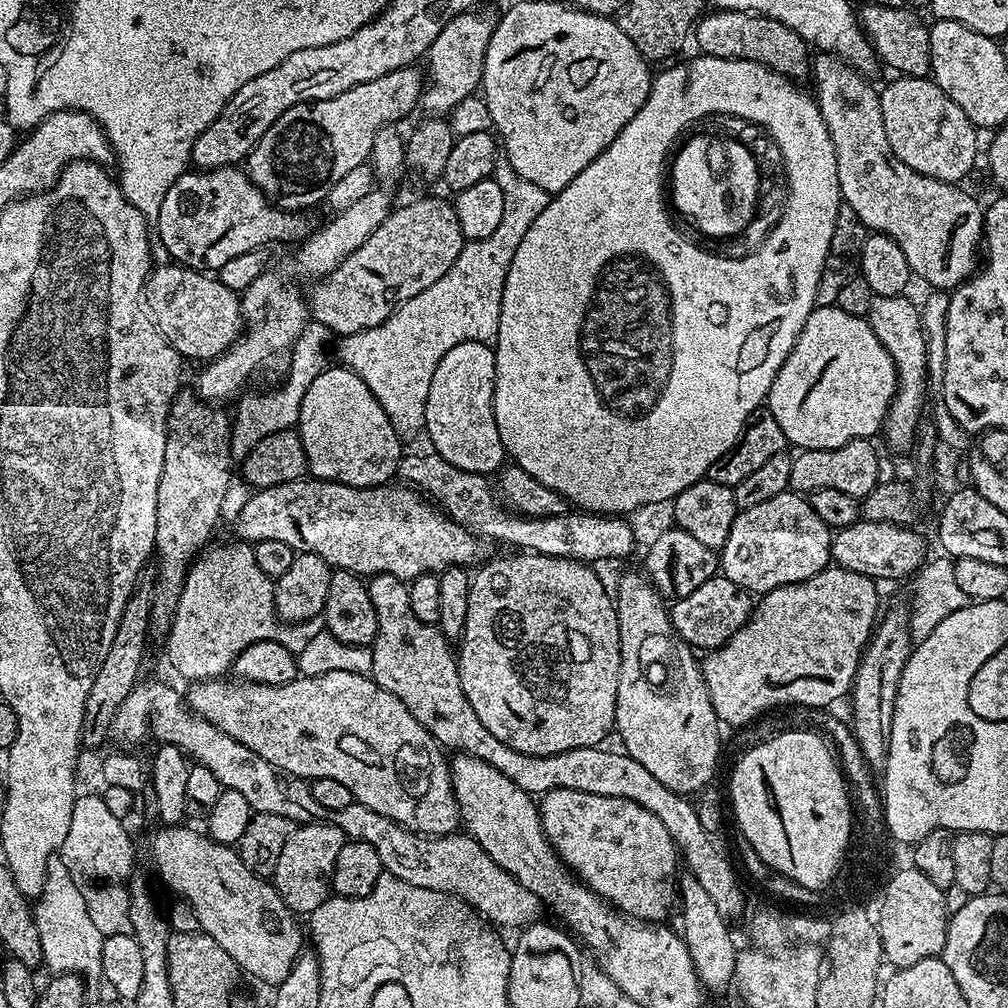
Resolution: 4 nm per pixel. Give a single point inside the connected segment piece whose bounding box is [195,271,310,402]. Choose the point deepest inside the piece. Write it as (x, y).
(274, 315)

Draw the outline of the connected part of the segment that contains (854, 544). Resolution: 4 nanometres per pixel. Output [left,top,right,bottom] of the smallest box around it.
[831,519,924,580]

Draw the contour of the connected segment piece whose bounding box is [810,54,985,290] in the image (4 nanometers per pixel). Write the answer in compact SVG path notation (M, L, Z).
M820 54L811 61L810 74L812 78L816 78L816 92L814 91L814 99L820 106L820 113L826 122L826 126L830 130L830 138L834 142L834 154L838 162L838 186L840 187L840 198L843 203L850 206L850 210L854 210L854 214L859 218L861 224L872 232L881 232L884 236L889 236L894 242L898 242L898 250L902 250L902 254L906 254L906 262L910 266L913 277L925 280L932 290L951 290L960 287L964 281L971 279L974 272L978 268L978 257L982 252L982 241L984 238L984 213L985 209L980 208L980 204L968 192L963 192L960 186L956 184L947 184L945 180L935 180L926 174L918 174L918 170L910 170L910 166L906 166L906 162L899 160L890 150L890 138L886 138L886 126L882 122L882 110L880 109L880 93L874 87L867 75L851 68L845 60L841 60L835 54Z

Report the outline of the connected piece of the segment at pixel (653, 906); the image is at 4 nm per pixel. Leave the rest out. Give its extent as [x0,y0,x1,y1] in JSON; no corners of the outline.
[538,790,678,921]

